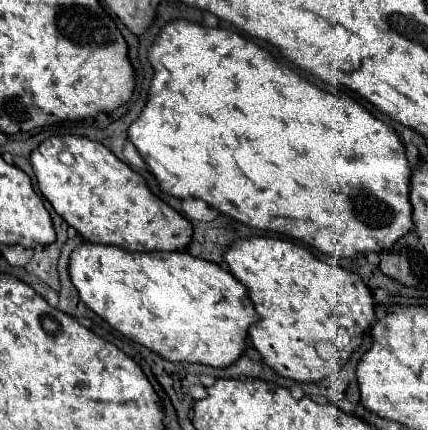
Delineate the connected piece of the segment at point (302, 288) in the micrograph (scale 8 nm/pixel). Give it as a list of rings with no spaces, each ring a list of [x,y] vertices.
[[[251,236],[239,238],[227,246],[223,252],[231,274],[249,290],[249,298],[259,314],[259,320],[249,328],[249,340],[261,354],[263,362],[271,366],[277,374],[293,378],[299,382],[317,382],[331,376],[343,366],[349,354],[359,346],[355,336],[361,336],[373,322],[373,298],[371,290],[363,280],[339,265],[327,264],[317,260],[307,248],[293,244],[289,240],[271,236]]]

